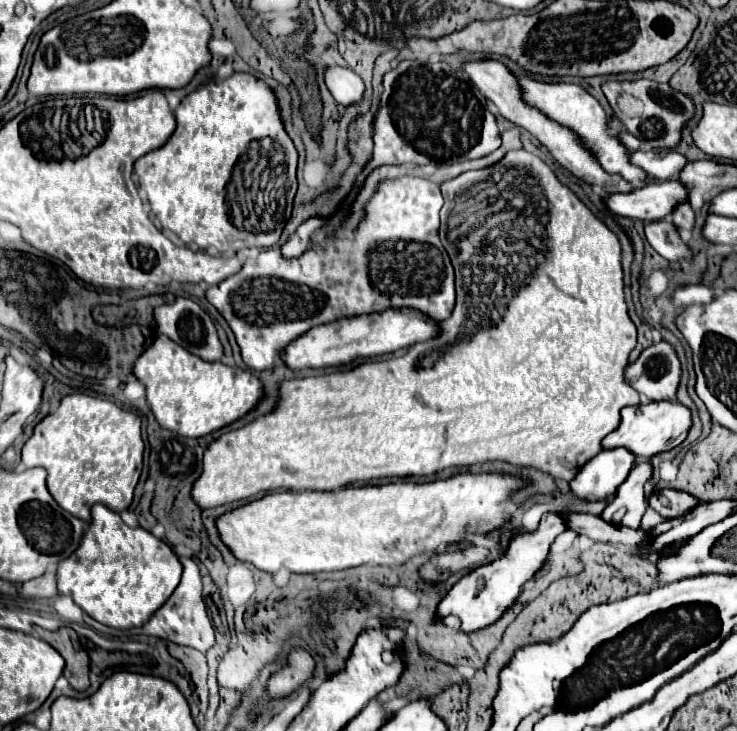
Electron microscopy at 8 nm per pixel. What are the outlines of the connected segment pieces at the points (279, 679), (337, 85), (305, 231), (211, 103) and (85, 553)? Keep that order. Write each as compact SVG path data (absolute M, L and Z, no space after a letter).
M297 649L289 655L289 665L275 673L269 681L269 693L275 697L285 697L289 695L293 689L297 689L305 679L311 677L315 663L311 659L311 655L303 649Z
M339 65L325 67L325 85L331 91L333 99L341 103L343 107L359 101L365 91L363 81L355 71L351 71L349 67L339 67Z
M313 217L313 219L309 219L309 221L305 221L305 223L293 233L293 237L281 247L281 253L283 253L285 257L299 257L299 255L307 249L309 241L311 241L311 231L317 229L317 227L323 227L323 225L327 225L327 223L329 223L329 219L321 219L321 217Z
M233 73L221 83L207 85L203 89L189 93L175 109L175 119L177 119L177 129L173 131L169 141L159 149L143 155L134 165L138 183L141 185L138 186L138 191L147 193L151 213L159 219L161 227L173 231L183 243L195 243L201 249L215 247L221 255L235 255L243 247L275 245L281 237L285 221L279 221L275 225L265 223L263 211L251 211L251 209L247 211L247 201L245 201L247 187L235 183L235 177L239 175L237 163L241 155L249 151L249 145L253 141L260 141L267 137L277 141L283 147L285 171L287 175L295 175L297 151L291 137L283 129L283 121L277 121L277 99L271 87L251 73Z
M95 505L91 515L93 519L81 545L71 557L59 563L59 593L69 595L89 617L107 627L141 627L171 597L181 581L183 565L165 541L143 527L125 525L119 513L105 505Z

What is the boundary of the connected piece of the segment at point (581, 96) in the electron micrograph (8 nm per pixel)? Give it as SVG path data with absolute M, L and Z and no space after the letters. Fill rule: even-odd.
M513 73L515 79L517 79L517 85L519 85L519 91L521 91L521 99L525 101L525 105L529 107L535 107L539 109L541 113L545 113L551 121L567 127L569 131L573 131L581 145L585 149L589 149L595 159L599 161L599 165L611 173L611 175L621 175L627 183L631 183L633 187L643 187L643 183L647 179L653 179L649 177L641 167L633 165L629 161L629 151L627 147L619 141L619 137L611 135L609 133L609 125L607 125L607 115L605 111L601 109L601 105L597 103L597 99L593 95L589 95L583 87L579 85L573 85L573 83L541 83L541 81L535 81L531 77L527 77L525 73L517 75Z

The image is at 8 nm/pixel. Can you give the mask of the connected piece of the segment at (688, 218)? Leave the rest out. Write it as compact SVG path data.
M689 203L685 205L679 205L673 213L673 223L677 225L679 231L693 231L693 225L695 225L695 213L691 209Z

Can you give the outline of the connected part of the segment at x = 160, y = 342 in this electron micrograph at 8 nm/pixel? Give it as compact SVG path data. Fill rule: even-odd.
M159 335L139 355L133 371L147 387L147 401L151 403L157 423L177 435L193 439L235 423L253 411L265 395L263 383L249 369L229 367L221 361L203 361L165 335Z

